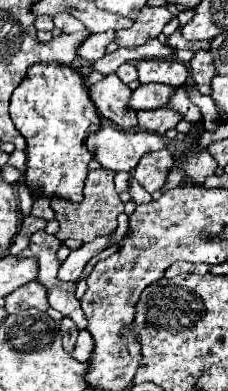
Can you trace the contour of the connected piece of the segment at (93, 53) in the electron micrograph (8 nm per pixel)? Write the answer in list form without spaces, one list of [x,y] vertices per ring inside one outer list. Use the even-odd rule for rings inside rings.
[[[101,32],[101,34],[89,34],[77,48],[77,56],[87,60],[87,62],[95,62],[105,54],[105,48],[109,42],[115,40],[115,32]]]

